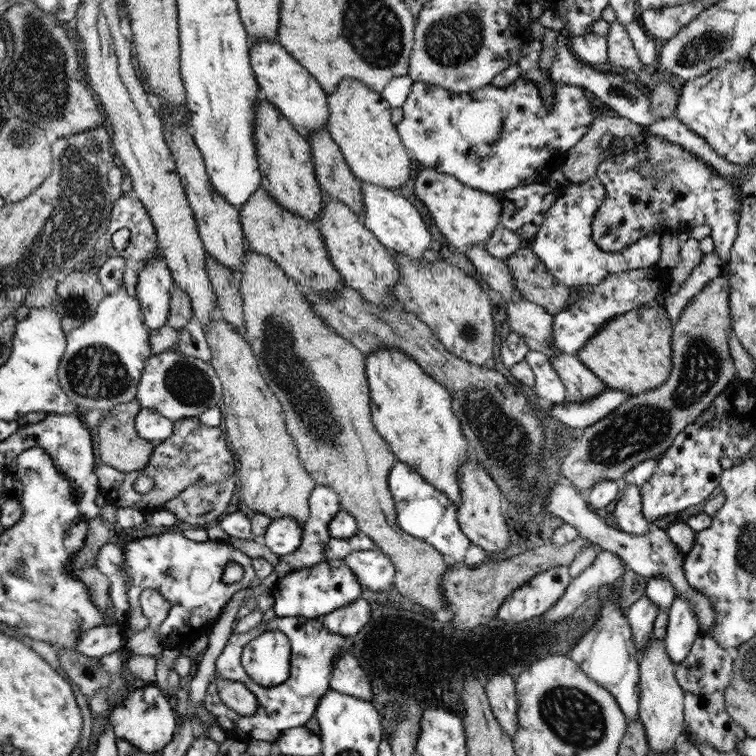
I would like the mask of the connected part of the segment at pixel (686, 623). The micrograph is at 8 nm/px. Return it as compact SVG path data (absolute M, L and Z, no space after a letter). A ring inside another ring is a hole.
M675 596L668 610L668 626L664 648L670 654L670 660L679 665L688 656L692 644L700 634L696 612L690 608L688 598Z

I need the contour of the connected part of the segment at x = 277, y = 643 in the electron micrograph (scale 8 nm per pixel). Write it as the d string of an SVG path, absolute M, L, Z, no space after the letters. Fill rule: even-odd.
M280 630L264 632L244 646L242 666L256 684L278 686L289 677L291 652L286 634Z

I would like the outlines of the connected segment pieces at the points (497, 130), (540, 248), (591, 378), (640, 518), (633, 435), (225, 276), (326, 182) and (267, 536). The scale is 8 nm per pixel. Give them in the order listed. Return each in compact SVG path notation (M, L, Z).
M522 76L506 87L490 84L460 94L432 83L413 82L410 94L401 106L403 117L396 128L403 146L416 163L450 174L474 190L494 195L520 186L546 183L552 171L561 168L565 155L582 140L594 122L586 95L582 87L555 82L554 103L552 107L546 107L536 81Z
M596 176L582 183L567 183L556 188L555 194L556 201L548 209L544 222L534 236L532 249L558 283L569 287L597 285L610 273L657 265L661 255L661 236L656 232L648 233L616 252L608 252L596 246L592 238L593 213L604 199L603 184Z
M562 353L557 358L550 360L552 367L566 388L567 402L588 402L607 390L607 387L579 360L576 354Z
M623 484L622 498L614 511L617 527L628 534L648 534L652 524L642 512L641 488L636 484Z
M726 273L706 283L673 325L673 368L666 383L648 393L628 397L616 411L580 432L560 468L577 491L585 495L600 480L622 482L622 476L634 466L664 453L679 432L693 424L722 391L734 386L737 370L728 344L733 330L729 294Z
M206 254L206 274L210 278L212 290L216 292L218 309L221 311L222 318L232 323L240 333L246 334L244 300L242 300L238 278L228 267L208 254Z
M316 130L307 140L312 148L314 172L324 194L344 202L359 216L364 214L361 181L352 174L330 133Z
M288 515L274 519L260 540L272 552L281 557L292 554L300 546L302 534L303 528L300 527L300 523Z

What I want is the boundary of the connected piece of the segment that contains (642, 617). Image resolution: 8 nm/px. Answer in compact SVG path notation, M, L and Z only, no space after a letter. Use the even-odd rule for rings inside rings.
M645 594L634 602L628 609L628 624L634 639L634 646L638 654L646 650L648 639L653 634L653 624L660 608Z

